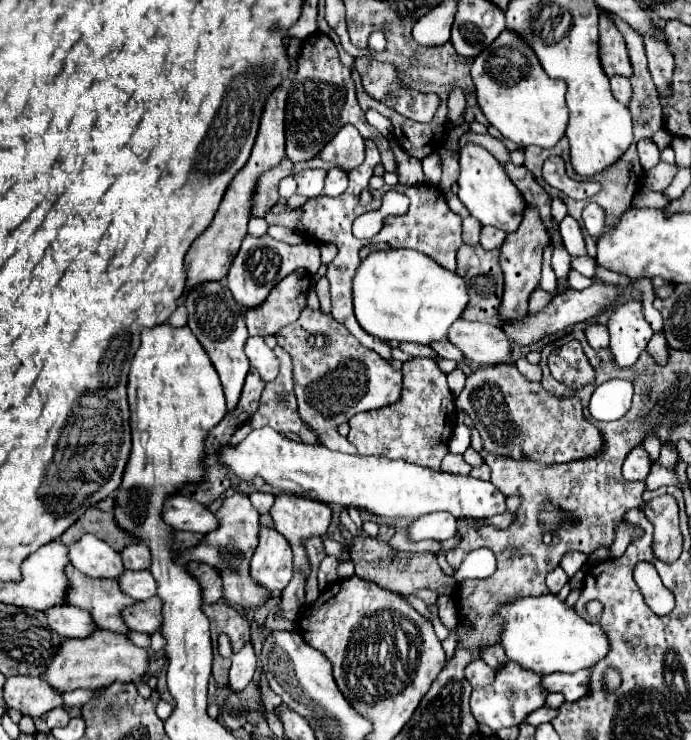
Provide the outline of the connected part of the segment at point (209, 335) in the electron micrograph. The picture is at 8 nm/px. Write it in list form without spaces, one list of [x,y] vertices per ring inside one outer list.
[[[211,280],[211,282],[201,282],[195,288],[191,288],[185,294],[185,308],[189,312],[189,328],[209,354],[223,390],[227,398],[227,408],[233,410],[237,406],[247,370],[249,370],[249,360],[245,356],[245,340],[249,338],[247,326],[245,326],[245,316],[241,312],[241,306],[233,300],[225,280]]]

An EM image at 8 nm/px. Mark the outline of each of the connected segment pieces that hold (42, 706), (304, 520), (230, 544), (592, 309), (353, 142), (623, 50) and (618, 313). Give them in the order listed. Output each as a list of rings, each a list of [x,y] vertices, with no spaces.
[[[11,676],[3,686],[3,700],[7,708],[15,708],[25,716],[39,718],[51,708],[63,704],[61,694],[53,692],[49,684],[41,678],[27,678],[27,676]]]
[[[275,496],[271,508],[271,518],[277,532],[281,532],[295,556],[295,570],[307,564],[307,552],[303,552],[303,542],[313,536],[325,536],[331,524],[331,508],[327,504],[313,504],[301,496]]]
[[[235,492],[235,494],[231,494],[223,500],[223,506],[215,512],[215,518],[219,520],[219,526],[215,530],[211,530],[209,534],[205,534],[205,538],[197,546],[179,552],[175,556],[175,562],[177,564],[187,564],[187,562],[193,560],[193,562],[213,566],[219,572],[221,580],[223,580],[223,600],[225,602],[241,606],[245,612],[259,610],[271,598],[271,592],[253,580],[251,568],[249,568],[255,546],[257,546],[259,512],[251,506],[247,496]]]
[[[595,282],[593,286],[577,292],[577,290],[565,290],[561,294],[557,294],[551,304],[547,304],[547,308],[543,308],[543,312],[539,312],[537,316],[525,316],[521,320],[509,320],[505,324],[505,332],[507,336],[519,344],[519,346],[531,346],[535,342],[539,342],[543,336],[547,334],[557,334],[561,332],[563,328],[567,326],[573,326],[573,324],[579,324],[579,322],[585,322],[593,316],[597,316],[599,312],[603,312],[607,306],[615,304],[617,300],[617,292],[615,292],[615,286],[613,284],[605,284],[605,282]]]
[[[347,124],[323,146],[323,150],[319,152],[319,158],[327,160],[327,162],[335,162],[345,172],[351,172],[365,158],[363,136],[357,132],[357,128]]]
[[[599,12],[599,58],[607,76],[631,76],[627,44],[609,12]]]
[[[627,300],[617,302],[607,320],[607,330],[611,336],[611,352],[617,364],[631,366],[639,358],[639,354],[647,348],[649,338],[653,336],[651,326],[643,318],[643,302]]]

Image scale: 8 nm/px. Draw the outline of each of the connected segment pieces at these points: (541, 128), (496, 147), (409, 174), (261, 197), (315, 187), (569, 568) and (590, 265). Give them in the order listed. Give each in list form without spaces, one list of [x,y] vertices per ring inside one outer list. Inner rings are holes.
[[[503,30],[497,40],[473,60],[471,76],[483,114],[507,140],[521,148],[531,144],[551,148],[565,134],[569,118],[565,82],[545,76],[541,64],[537,64],[537,56],[533,56],[529,46],[519,36],[513,36],[513,32]]]
[[[467,132],[459,138],[459,150],[465,146],[465,144],[479,144],[483,146],[485,150],[489,150],[501,164],[509,162],[509,150],[497,140],[493,138],[491,134],[475,134],[475,132]]]
[[[389,138],[389,144],[395,152],[395,158],[397,158],[397,164],[399,164],[399,170],[397,170],[397,176],[399,176],[399,182],[405,184],[405,186],[415,186],[415,184],[421,184],[423,182],[423,170],[421,170],[421,162],[413,156],[409,156],[399,144],[395,138]]]
[[[283,158],[283,162],[277,168],[261,174],[257,196],[253,200],[253,216],[265,216],[265,212],[279,200],[277,184],[281,178],[291,174],[291,166],[293,166],[293,162],[289,158]]]
[[[303,170],[293,174],[297,182],[297,194],[305,198],[321,196],[323,194],[323,180],[325,180],[325,170]]]
[[[567,552],[561,560],[561,568],[567,572],[567,576],[573,576],[581,566],[587,562],[587,554],[583,552]]]
[[[571,258],[571,264],[577,272],[581,272],[583,276],[587,278],[593,278],[593,272],[595,272],[595,258]]]

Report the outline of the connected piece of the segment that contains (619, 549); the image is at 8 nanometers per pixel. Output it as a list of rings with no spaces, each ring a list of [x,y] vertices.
[[[619,520],[615,524],[615,538],[613,538],[613,544],[611,544],[611,558],[619,558],[623,556],[623,552],[627,550],[627,546],[637,540],[639,536],[643,534],[643,530],[627,520]]]

